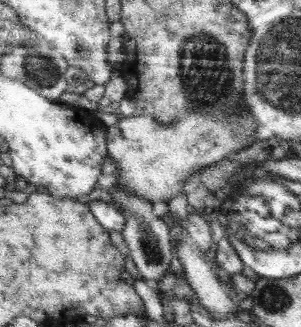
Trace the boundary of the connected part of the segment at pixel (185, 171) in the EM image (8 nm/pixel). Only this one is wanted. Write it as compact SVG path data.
M246 100L237 115L228 118L215 118L211 115L192 113L185 117L178 118L175 123L165 125L157 123L156 118L148 115L133 115L131 117L119 117L119 121L110 128L107 128L108 156L118 165L117 184L125 191L137 195L143 199L149 199L154 204L161 201L168 203L183 191L183 185L191 181L193 174L205 167L224 161L229 152L241 151L247 145L248 138L255 137L256 128L255 116L251 114L246 106Z

